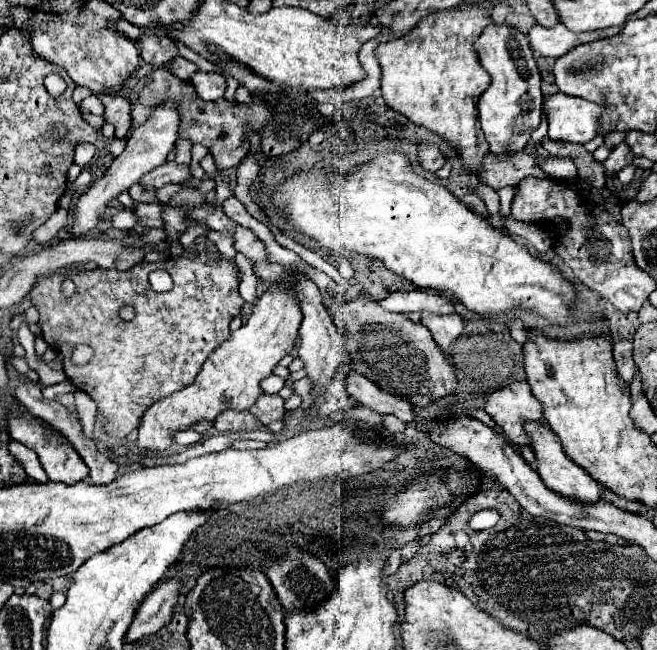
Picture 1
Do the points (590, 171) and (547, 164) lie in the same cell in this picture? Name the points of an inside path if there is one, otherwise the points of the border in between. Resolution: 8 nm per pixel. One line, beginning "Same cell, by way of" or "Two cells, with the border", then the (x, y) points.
Two cells, with the border (552, 156), (559, 158), (568, 158), (569, 160), (574, 161), (577, 167), (578, 178)

